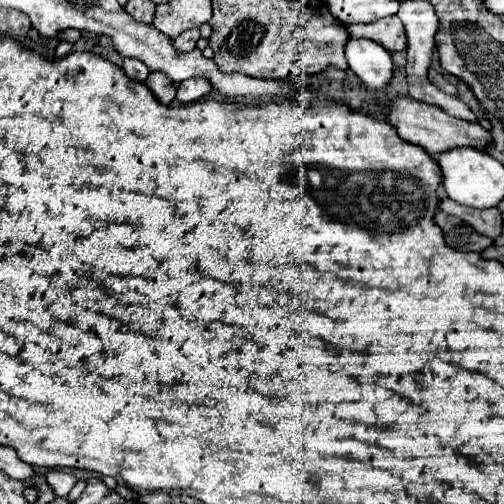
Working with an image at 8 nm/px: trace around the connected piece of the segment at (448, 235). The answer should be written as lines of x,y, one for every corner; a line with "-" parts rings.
440,211
436,215
436,223
442,227
444,231
444,239
448,243
448,247
458,249
458,251
484,251
486,247
492,245
492,239
484,237
482,233
474,231
470,225
466,225
464,221
460,221
458,217
446,215
444,211

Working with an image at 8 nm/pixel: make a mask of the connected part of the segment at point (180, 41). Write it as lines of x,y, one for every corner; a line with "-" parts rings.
188,29
188,31
184,31
182,35
178,35
178,37
174,39
174,47
176,47
178,51
186,53
186,51
192,51
192,49
196,47
196,41
198,41
198,39
200,39
198,29

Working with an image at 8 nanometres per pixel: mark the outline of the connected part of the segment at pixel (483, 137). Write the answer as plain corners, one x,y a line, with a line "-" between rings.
398,97
394,103
384,107
384,115
386,115
386,121
398,131
398,135
402,139
406,139
408,143
420,145
430,155
440,155
440,153
454,149
454,147
474,147
474,149
484,151
492,141
490,133
486,129
482,129
478,123
456,119
456,117
444,113
436,105
424,105
420,101
410,99
410,97

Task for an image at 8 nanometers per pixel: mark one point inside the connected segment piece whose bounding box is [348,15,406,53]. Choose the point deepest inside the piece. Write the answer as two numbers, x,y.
389,32

